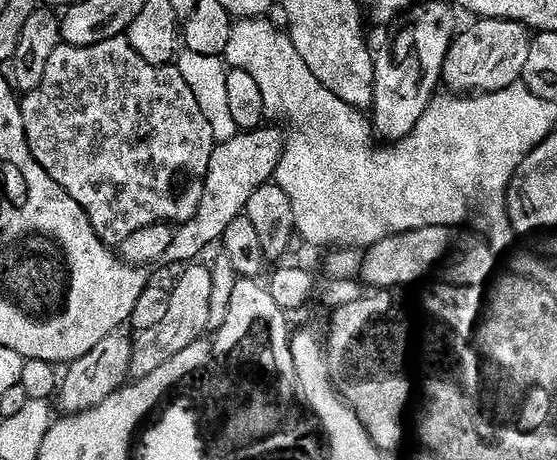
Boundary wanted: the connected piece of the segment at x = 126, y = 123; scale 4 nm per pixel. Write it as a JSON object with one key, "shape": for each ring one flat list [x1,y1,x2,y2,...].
{"shape":[[124,35,89,47,58,46,46,64,40,87,34,88,23,96,20,112,25,121,25,135,28,138,30,153,49,177,53,178,74,201,78,201,78,205,88,214,94,233,103,243,118,245,126,237,130,237,130,233,138,233,138,229,152,227,155,223,172,221,168,219,184,221,198,209,202,201,203,181,208,173,212,149,218,142,210,129,210,121,206,121,206,113,202,113,198,105,198,97,194,97,194,89,186,85,186,77,182,77,180,70,175,65,162,67,150,65,132,48,130,41]]}

